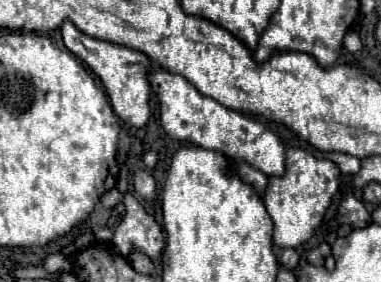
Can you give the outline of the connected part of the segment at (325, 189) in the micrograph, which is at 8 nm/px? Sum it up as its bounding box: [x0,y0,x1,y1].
[262,147,340,247]

